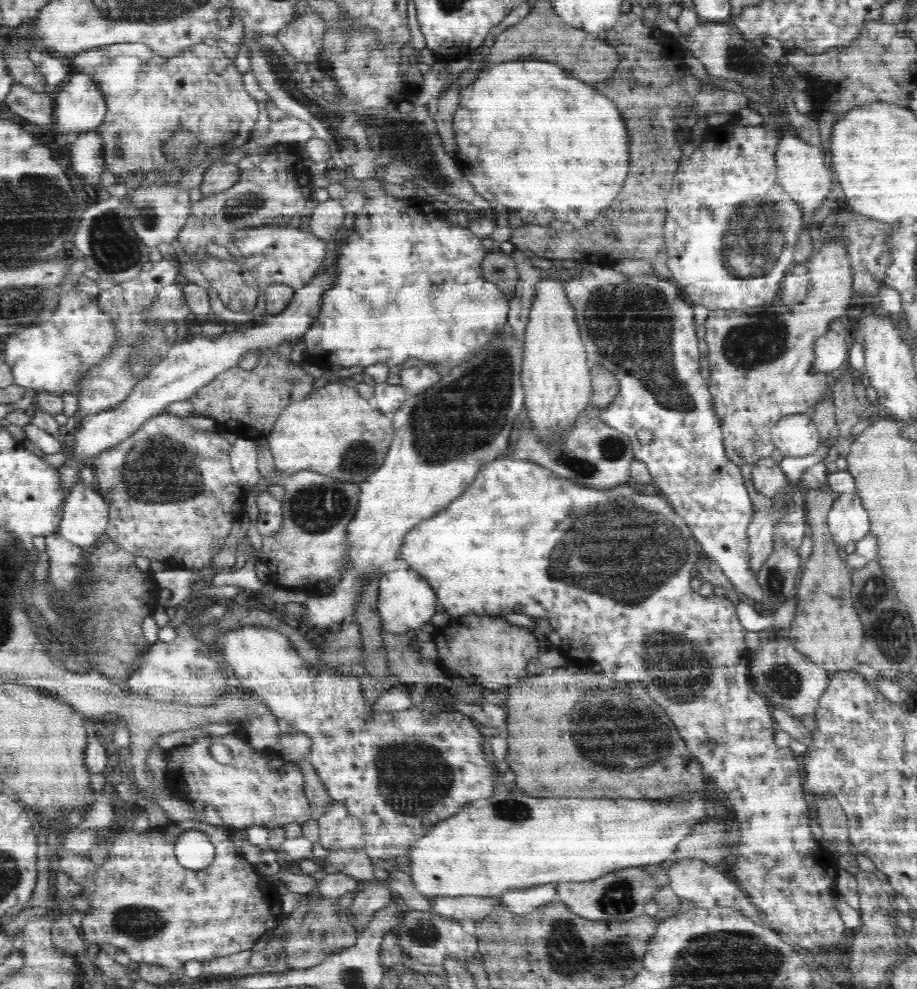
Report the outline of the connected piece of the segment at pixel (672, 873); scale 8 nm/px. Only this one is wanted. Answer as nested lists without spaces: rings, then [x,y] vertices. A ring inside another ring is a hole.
[[[682,860],[667,872],[670,881],[669,887],[673,890],[673,894],[676,894],[688,906],[702,909],[712,909],[718,906],[734,908],[754,922],[761,924],[758,909],[751,903],[750,898],[746,898],[736,885],[728,882],[724,870],[716,870],[716,868],[708,866],[708,863],[700,862],[700,860]]]

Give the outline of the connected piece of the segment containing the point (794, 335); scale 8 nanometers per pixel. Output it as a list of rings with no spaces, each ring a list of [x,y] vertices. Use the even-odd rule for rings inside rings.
[[[830,241],[814,251],[806,265],[810,289],[801,304],[790,307],[790,310],[784,306],[768,308],[764,305],[764,308],[748,308],[746,312],[738,312],[738,309],[710,311],[706,320],[704,340],[708,344],[711,371],[707,385],[721,421],[726,456],[738,467],[756,465],[761,458],[770,456],[774,448],[770,435],[774,424],[786,416],[806,413],[831,389],[826,373],[815,369],[814,344],[819,336],[829,331],[832,321],[842,318],[846,310],[852,308],[854,274],[850,269],[848,251],[844,243],[838,241]]]

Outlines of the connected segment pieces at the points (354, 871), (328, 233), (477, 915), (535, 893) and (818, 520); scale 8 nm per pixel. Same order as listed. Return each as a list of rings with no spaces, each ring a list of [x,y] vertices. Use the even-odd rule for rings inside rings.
[[[364,849],[330,850],[327,856],[320,861],[321,865],[334,866],[336,872],[347,874],[357,881],[371,883],[374,881],[374,865]]]
[[[329,198],[310,213],[309,231],[320,240],[334,237],[341,228],[346,215],[341,200]]]
[[[438,896],[434,901],[434,912],[456,921],[478,921],[482,918],[486,918],[486,916],[494,910],[494,906],[498,906],[498,904],[500,904],[500,900],[496,900],[496,898]]]
[[[544,884],[544,886],[536,886],[536,888],[522,888],[522,890],[506,892],[502,896],[502,902],[514,914],[528,914],[542,904],[554,902],[554,896],[556,896],[556,886]]]
[[[828,486],[806,489],[803,496],[806,522],[812,530],[813,551],[799,575],[800,586],[794,592],[797,600],[795,616],[788,628],[788,638],[794,648],[828,672],[855,670],[857,657],[865,639],[863,624],[851,601],[851,572],[841,559],[840,549],[830,535],[827,525],[828,510],[834,499]]]

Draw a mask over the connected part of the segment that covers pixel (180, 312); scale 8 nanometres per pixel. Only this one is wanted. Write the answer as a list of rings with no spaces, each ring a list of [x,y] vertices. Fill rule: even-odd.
[[[177,280],[175,284],[161,287],[158,290],[158,296],[154,305],[148,310],[143,311],[147,324],[156,326],[156,324],[167,322],[180,322],[193,318],[188,305],[184,303],[184,288],[185,282]]]

